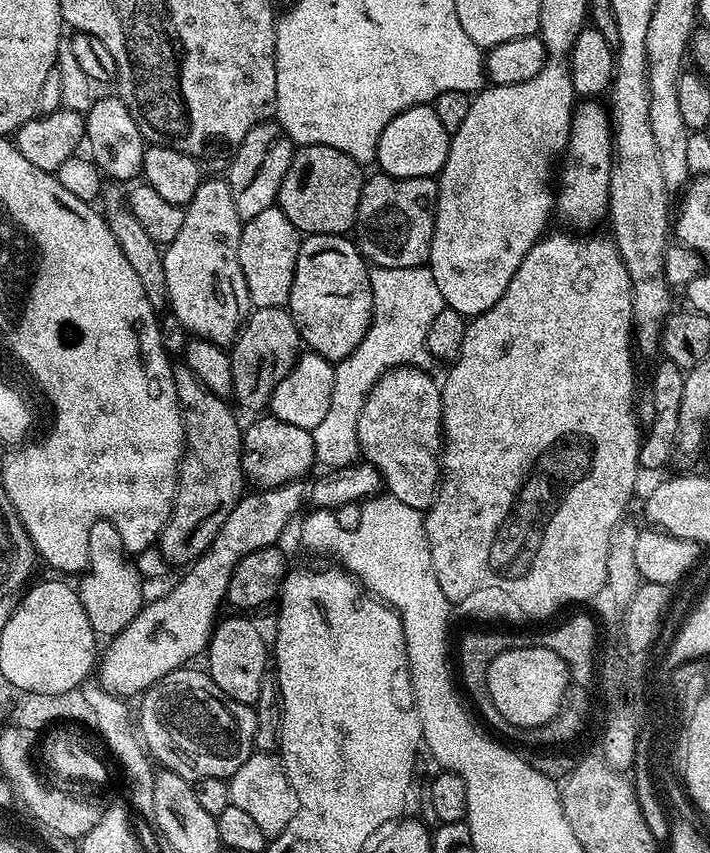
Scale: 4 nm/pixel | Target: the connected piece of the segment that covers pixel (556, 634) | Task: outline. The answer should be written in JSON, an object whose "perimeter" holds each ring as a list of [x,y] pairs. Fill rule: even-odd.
{"perimeter":[[[572,616],[565,624],[560,624],[557,628],[548,628],[545,632],[503,632],[502,629],[496,627],[500,626],[484,626],[481,627],[484,628],[481,632],[468,632],[461,638],[460,672],[458,668],[459,683],[462,688],[462,683],[464,683],[464,688],[472,695],[477,710],[488,719],[489,726],[487,725],[487,727],[489,729],[503,729],[505,727],[502,714],[498,714],[498,706],[494,706],[494,698],[490,698],[490,690],[488,689],[490,662],[494,662],[494,658],[498,658],[498,654],[502,654],[511,648],[529,646],[554,650],[554,654],[558,654],[558,658],[562,658],[562,662],[566,662],[571,679],[578,684],[585,678],[585,669],[592,664],[592,656],[597,653],[598,633],[596,634],[596,624],[588,616]]]}

